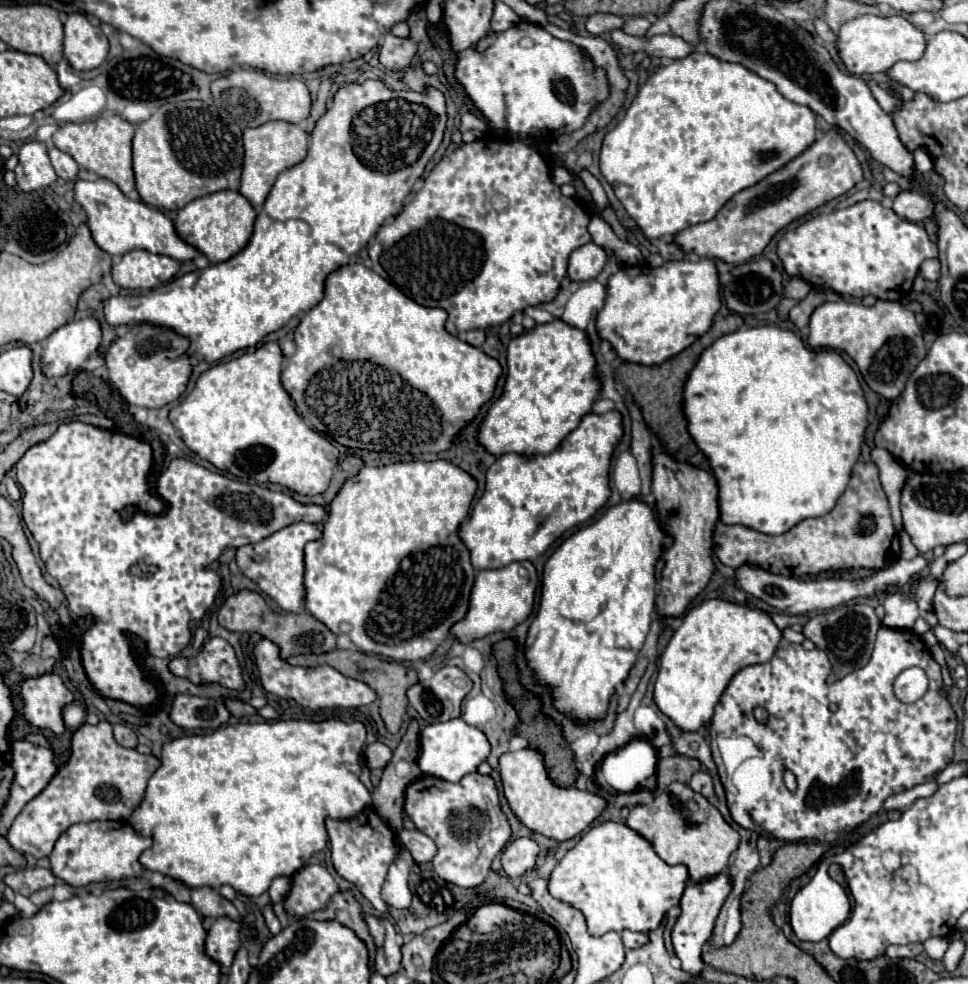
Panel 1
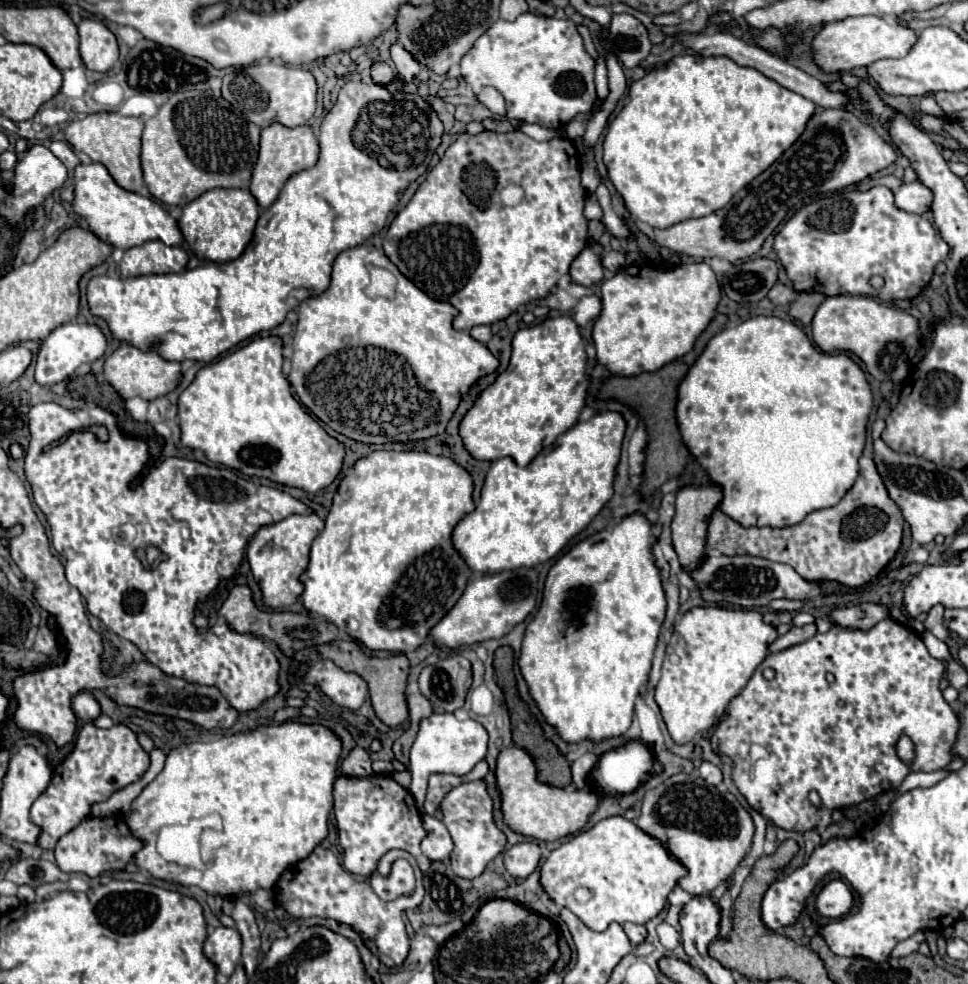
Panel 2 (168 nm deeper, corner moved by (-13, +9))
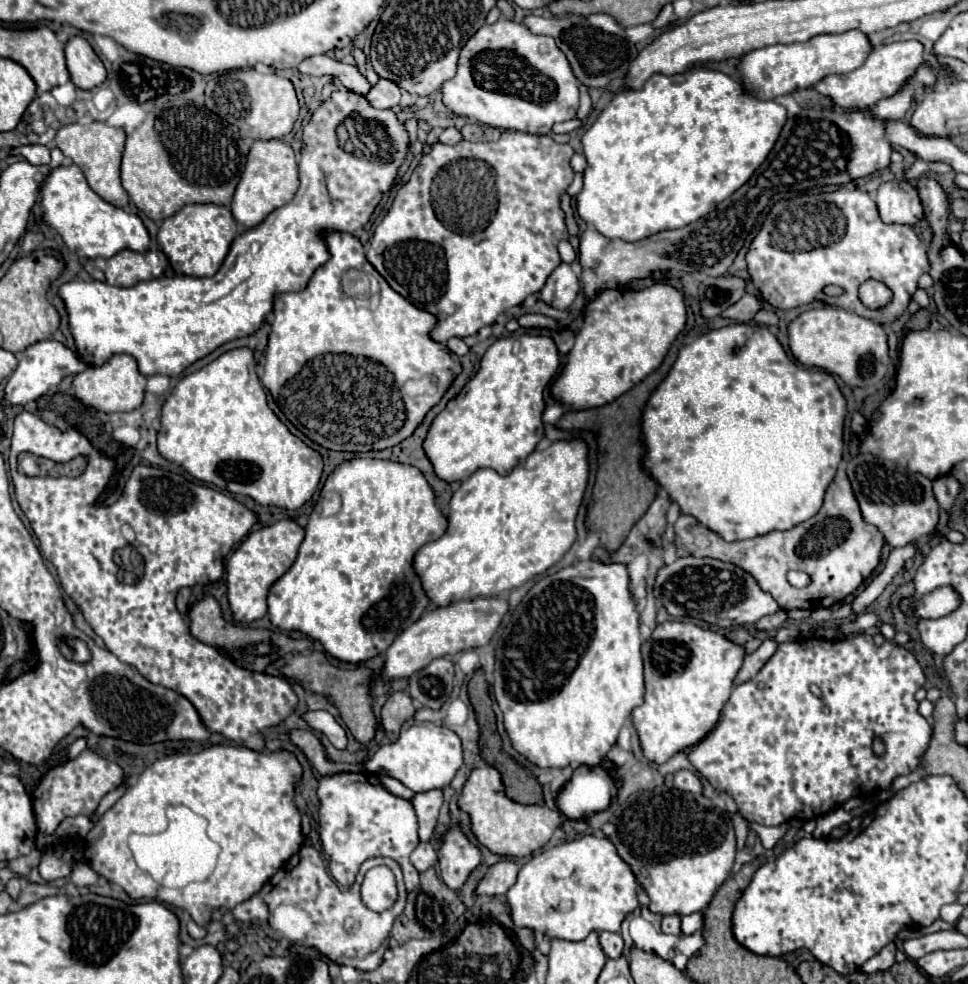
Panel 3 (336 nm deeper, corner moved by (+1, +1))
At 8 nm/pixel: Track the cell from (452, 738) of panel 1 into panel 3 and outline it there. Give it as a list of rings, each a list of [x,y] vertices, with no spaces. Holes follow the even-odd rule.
[[[414,722],[406,730],[402,728],[398,742],[380,746],[364,766],[368,772],[378,772],[378,768],[382,768],[410,790],[426,792],[432,788],[448,786],[462,764],[462,742],[456,732],[446,726],[436,726],[432,722]]]

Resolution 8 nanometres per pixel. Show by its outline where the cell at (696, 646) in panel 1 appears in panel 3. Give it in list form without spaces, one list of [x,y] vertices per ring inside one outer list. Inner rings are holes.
[[[672,620],[658,624],[652,636],[642,644],[642,658],[644,658],[644,702],[632,710],[632,722],[638,730],[640,744],[644,756],[654,764],[664,764],[676,752],[682,752],[694,744],[698,744],[718,722],[724,704],[730,698],[734,688],[734,678],[742,668],[744,662],[744,646],[728,640],[720,632],[700,628],[692,622]]]

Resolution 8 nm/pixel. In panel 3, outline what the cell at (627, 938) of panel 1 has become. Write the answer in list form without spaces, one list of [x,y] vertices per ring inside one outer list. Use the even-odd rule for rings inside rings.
[[[602,932],[600,934],[600,944],[602,944],[608,958],[618,958],[624,950],[624,940],[616,932]]]

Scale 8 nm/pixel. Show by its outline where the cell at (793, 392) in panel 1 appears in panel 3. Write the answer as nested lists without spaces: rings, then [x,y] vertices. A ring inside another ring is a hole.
[[[730,324],[724,328],[712,330],[700,338],[696,338],[692,344],[684,346],[680,350],[672,370],[664,378],[664,382],[652,392],[652,396],[644,408],[644,416],[642,416],[642,434],[644,434],[644,444],[648,448],[642,464],[662,484],[662,488],[666,488],[670,498],[674,502],[678,502],[678,506],[684,514],[694,516],[700,524],[704,524],[706,528],[710,528],[712,532],[716,532],[718,536],[722,536],[728,542],[754,538],[754,536],[768,534],[774,530],[790,530],[792,526],[812,518],[822,508],[824,492],[826,492],[828,484],[834,480],[838,464],[842,460],[842,450],[844,450],[842,434],[844,434],[846,412],[848,412],[846,398],[840,392],[840,388],[830,372],[812,370],[812,368],[806,368],[806,366],[794,362],[792,358],[788,358],[782,344],[778,342],[778,338],[766,326]]]

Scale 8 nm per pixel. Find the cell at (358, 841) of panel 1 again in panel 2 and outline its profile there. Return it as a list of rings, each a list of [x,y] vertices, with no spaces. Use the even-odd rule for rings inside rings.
[[[340,776],[334,782],[334,814],[338,822],[338,842],[344,850],[342,864],[348,872],[370,878],[370,870],[376,868],[380,856],[392,848],[408,850],[420,868],[430,868],[430,860],[420,852],[420,840],[426,836],[426,830],[416,800],[406,788],[394,782],[392,776]]]

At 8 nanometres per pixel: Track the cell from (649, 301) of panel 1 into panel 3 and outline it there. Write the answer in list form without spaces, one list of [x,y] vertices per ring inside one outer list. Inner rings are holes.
[[[652,284],[644,290],[628,290],[624,294],[620,290],[600,292],[586,304],[584,324],[576,334],[560,378],[552,386],[552,394],[574,410],[612,402],[662,364],[684,326],[684,290],[670,284]]]

